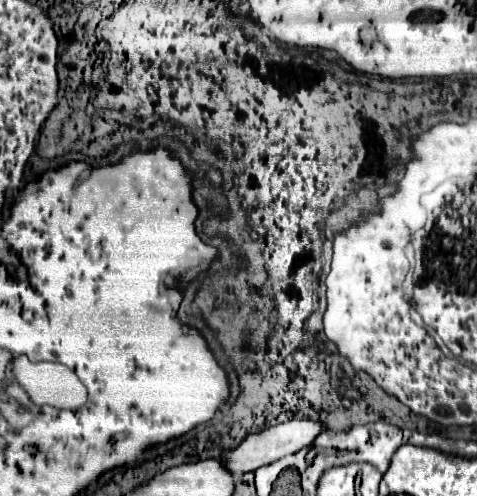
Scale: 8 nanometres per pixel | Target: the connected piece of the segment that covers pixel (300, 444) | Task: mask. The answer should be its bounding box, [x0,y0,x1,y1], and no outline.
[220,420,322,474]

